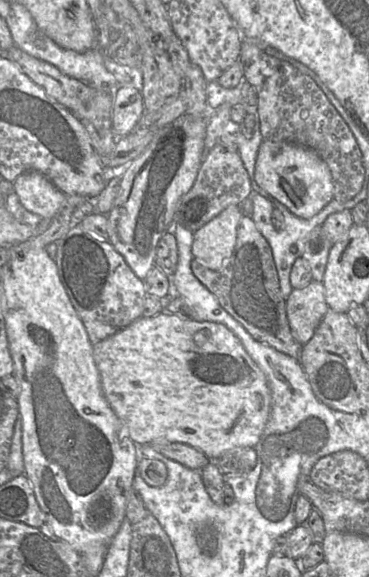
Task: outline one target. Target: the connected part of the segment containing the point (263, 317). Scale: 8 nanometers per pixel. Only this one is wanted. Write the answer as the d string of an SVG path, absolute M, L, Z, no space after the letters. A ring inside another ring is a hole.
M243 216L240 220L235 248L221 270L211 270L194 258L191 261L191 269L196 278L217 298L221 307L237 320L256 341L267 344L300 361L303 345L298 343L291 333L286 312L286 299L280 290L271 247L250 216Z

